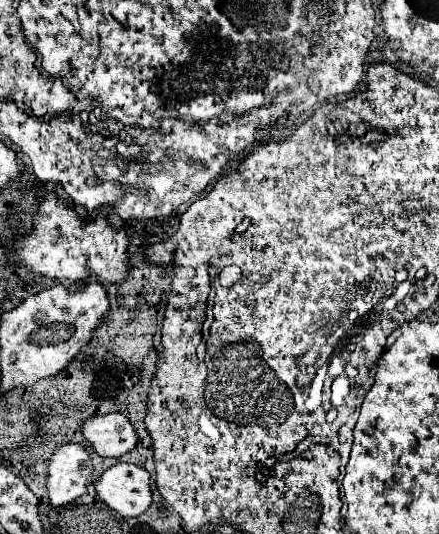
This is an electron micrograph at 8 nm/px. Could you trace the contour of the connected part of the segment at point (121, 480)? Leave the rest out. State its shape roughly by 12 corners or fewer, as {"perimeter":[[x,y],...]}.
{"perimeter":[[109,467],[97,497],[123,517],[139,517],[153,501],[149,471]]}

